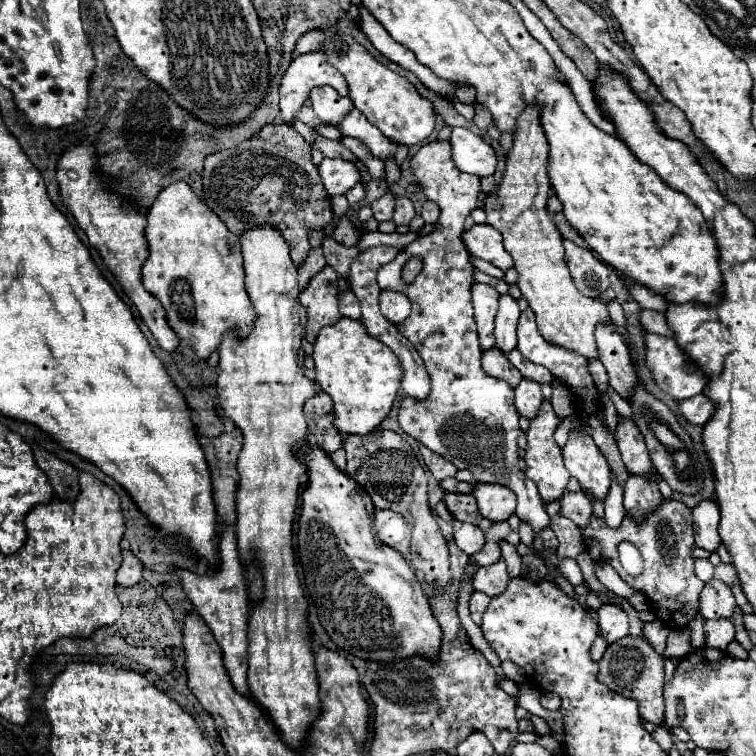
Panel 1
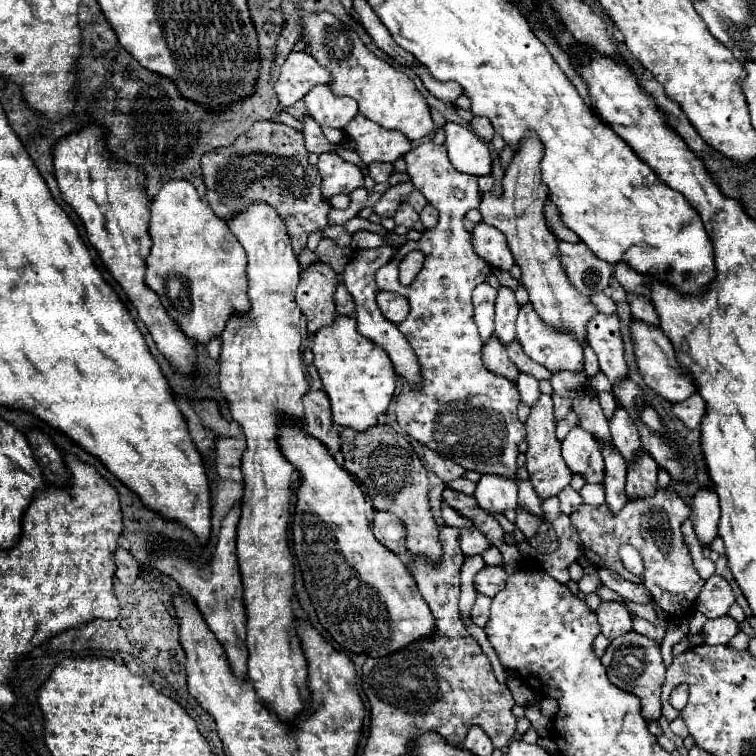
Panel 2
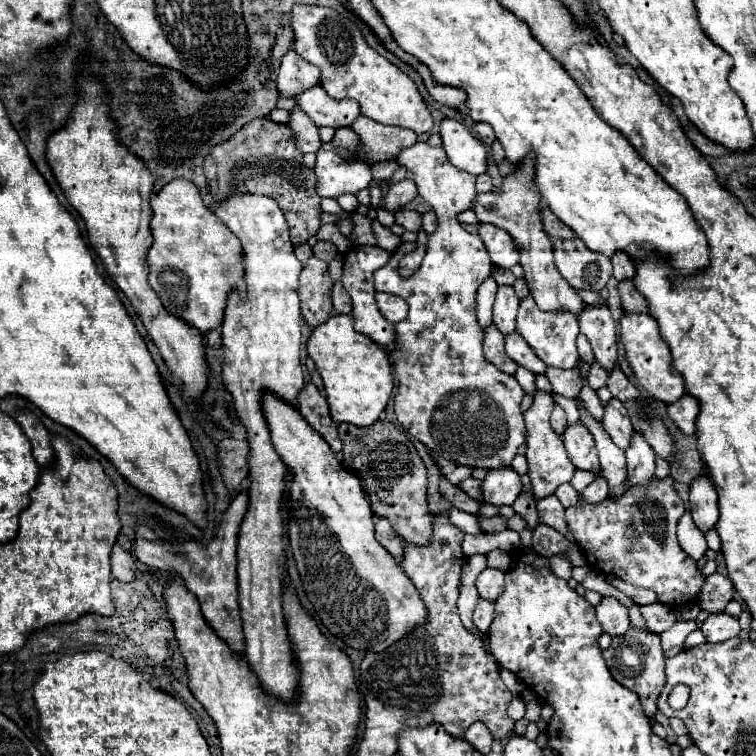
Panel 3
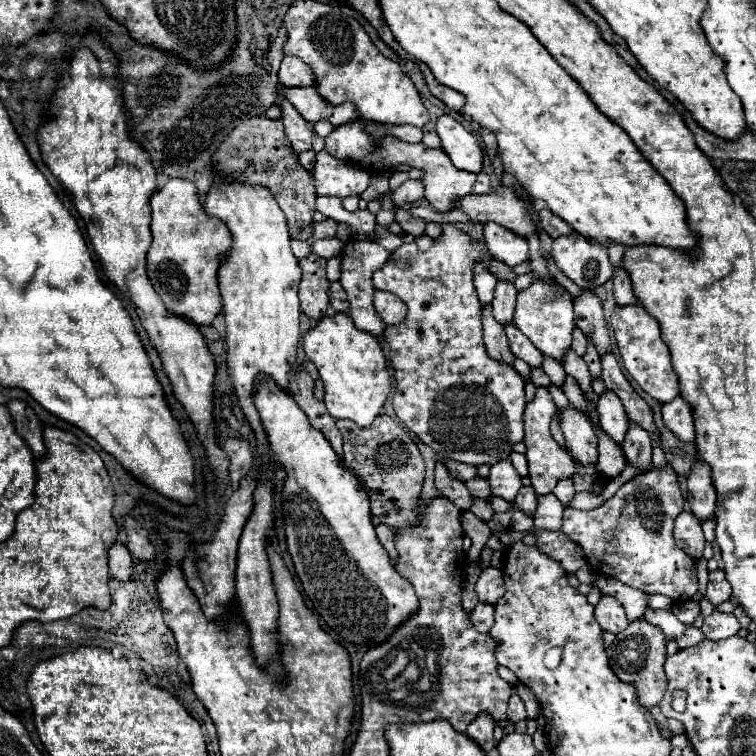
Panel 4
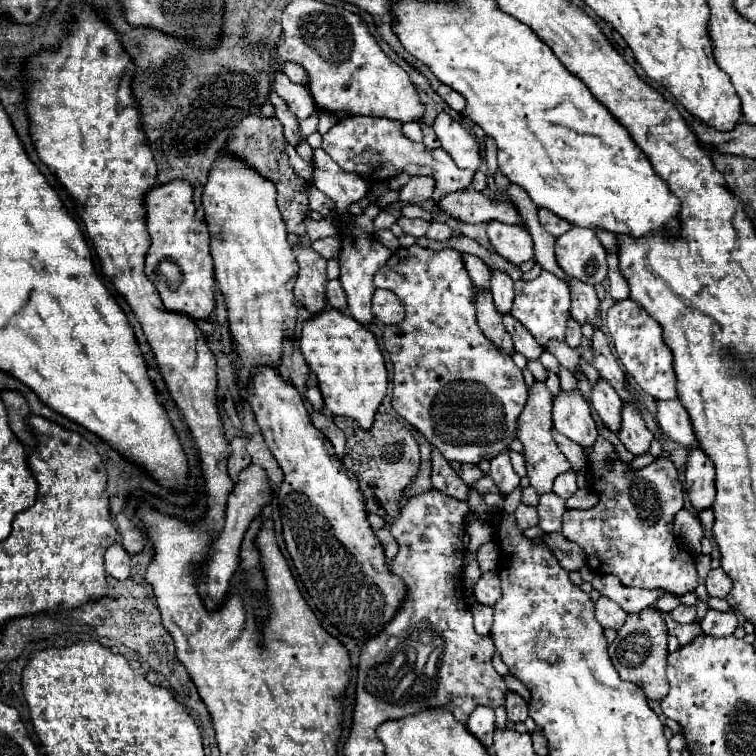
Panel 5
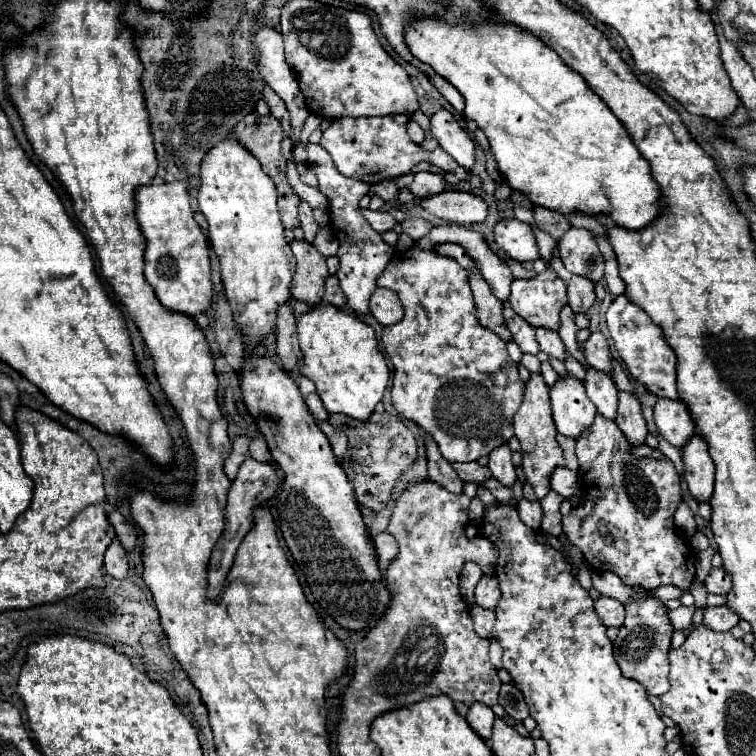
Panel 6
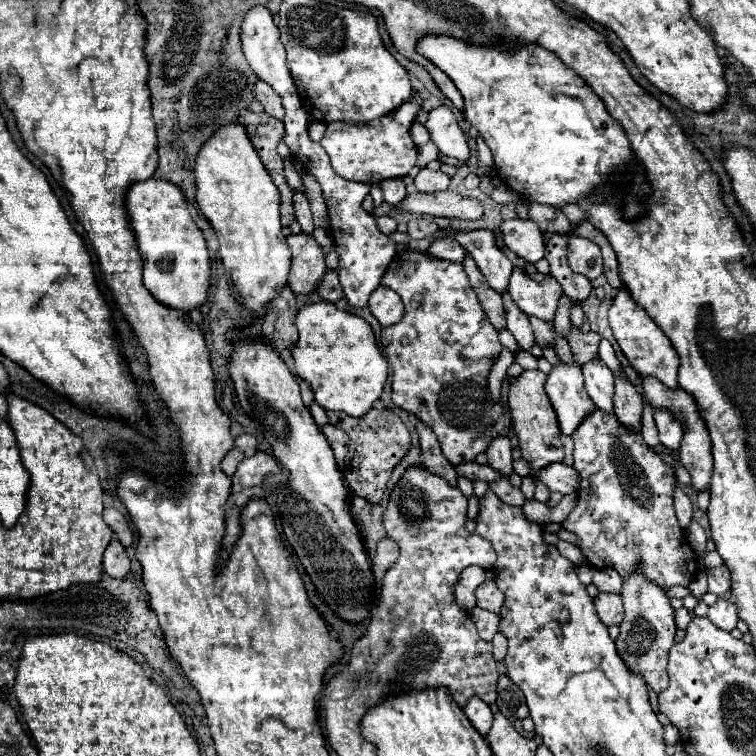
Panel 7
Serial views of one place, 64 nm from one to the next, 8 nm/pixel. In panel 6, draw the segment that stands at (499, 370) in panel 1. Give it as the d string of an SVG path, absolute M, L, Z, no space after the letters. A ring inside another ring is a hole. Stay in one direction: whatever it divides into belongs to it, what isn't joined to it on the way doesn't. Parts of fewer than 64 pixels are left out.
M470 272L470 288L474 292L476 316L478 316L480 324L486 326L488 330L492 330L504 342L510 342L512 334L508 332L504 316L502 316L502 302L492 294L492 290L486 284L486 280L480 274Z

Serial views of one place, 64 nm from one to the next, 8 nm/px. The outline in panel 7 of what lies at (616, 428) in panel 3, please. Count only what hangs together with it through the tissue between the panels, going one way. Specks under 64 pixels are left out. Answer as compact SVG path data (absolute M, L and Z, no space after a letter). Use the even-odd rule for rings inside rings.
M592 360L582 366L586 392L598 410L614 412L612 396L614 396L614 374L602 360Z

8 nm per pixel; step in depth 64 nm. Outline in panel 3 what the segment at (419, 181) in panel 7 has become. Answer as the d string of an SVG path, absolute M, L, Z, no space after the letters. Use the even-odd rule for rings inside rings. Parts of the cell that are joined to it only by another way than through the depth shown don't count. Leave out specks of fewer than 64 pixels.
M400 180L396 184L390 184L388 194L382 200L382 208L388 212L396 212L398 208L406 206L412 198L418 196L418 190L412 180Z

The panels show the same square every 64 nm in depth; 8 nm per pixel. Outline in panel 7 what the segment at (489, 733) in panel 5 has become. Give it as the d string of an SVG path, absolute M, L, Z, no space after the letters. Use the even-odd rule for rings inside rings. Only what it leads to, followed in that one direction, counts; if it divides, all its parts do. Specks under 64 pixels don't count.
M470 698L466 708L464 708L464 714L468 716L468 720L472 722L472 726L482 734L486 736L490 726L492 726L492 710L488 708L486 702L482 702L480 698Z

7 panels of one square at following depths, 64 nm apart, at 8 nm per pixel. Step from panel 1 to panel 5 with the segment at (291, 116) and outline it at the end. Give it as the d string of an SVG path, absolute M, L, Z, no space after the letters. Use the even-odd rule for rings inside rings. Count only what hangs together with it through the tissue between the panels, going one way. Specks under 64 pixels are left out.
M284 62L284 64L282 64L282 72L284 72L294 84L306 84L306 80L308 80L304 68L302 68L300 64L296 64L296 62Z

